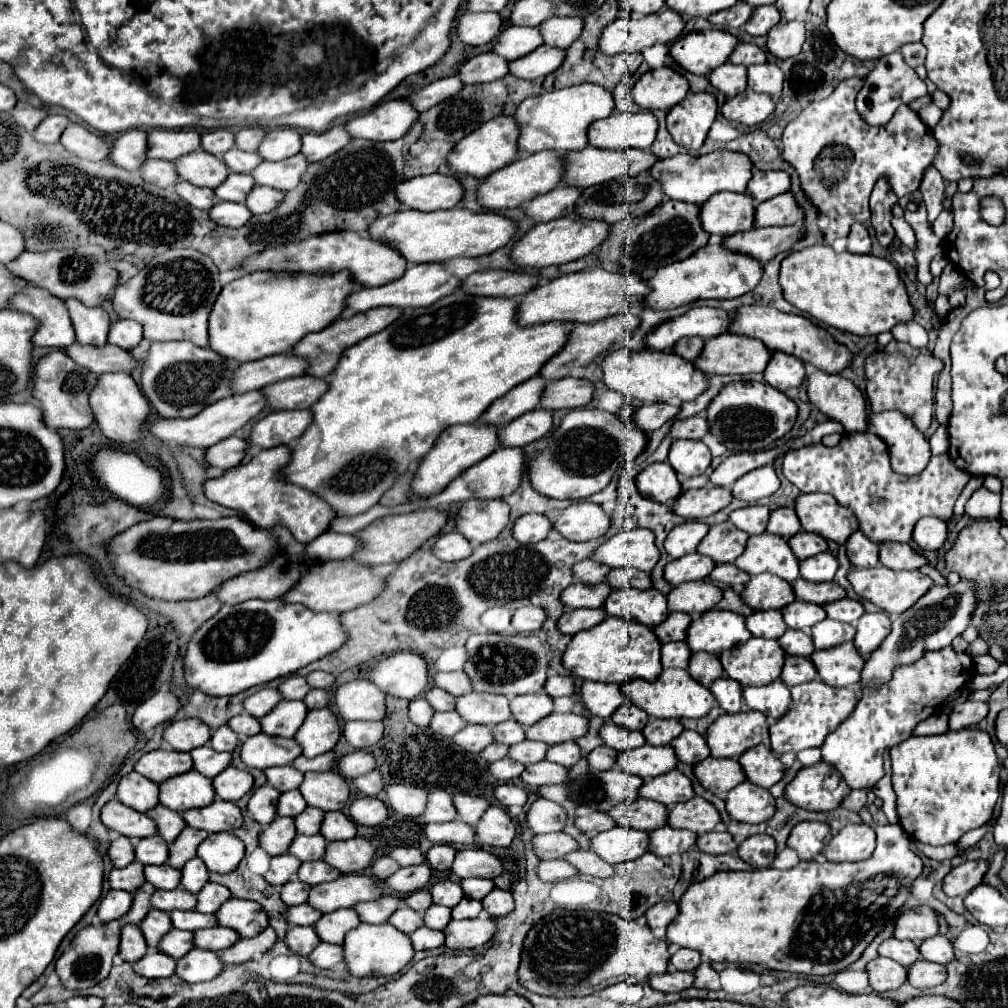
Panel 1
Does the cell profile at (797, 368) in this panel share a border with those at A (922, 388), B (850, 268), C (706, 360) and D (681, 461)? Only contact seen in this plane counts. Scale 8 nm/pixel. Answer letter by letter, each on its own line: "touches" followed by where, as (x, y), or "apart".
A: apart
B: apart
C: touches (768, 363)
D: apart

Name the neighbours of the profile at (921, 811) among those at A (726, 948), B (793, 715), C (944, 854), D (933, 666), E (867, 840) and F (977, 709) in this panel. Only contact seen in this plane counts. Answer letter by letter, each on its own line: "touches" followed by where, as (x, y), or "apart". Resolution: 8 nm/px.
A: touches (907, 833)
B: apart
C: touches (932, 845)
D: touches (901, 742)
E: apart
F: touches (961, 728)

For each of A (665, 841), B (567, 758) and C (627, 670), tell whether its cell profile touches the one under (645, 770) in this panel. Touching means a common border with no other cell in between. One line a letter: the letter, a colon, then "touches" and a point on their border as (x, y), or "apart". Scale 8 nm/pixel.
A: apart
B: apart
C: apart

